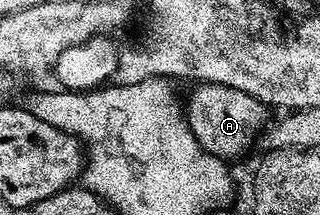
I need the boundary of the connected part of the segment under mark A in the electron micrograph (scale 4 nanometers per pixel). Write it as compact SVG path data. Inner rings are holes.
M215 82L198 83L185 100L185 117L198 144L204 151L224 160L245 151L258 139L269 120L268 107L247 92Z

